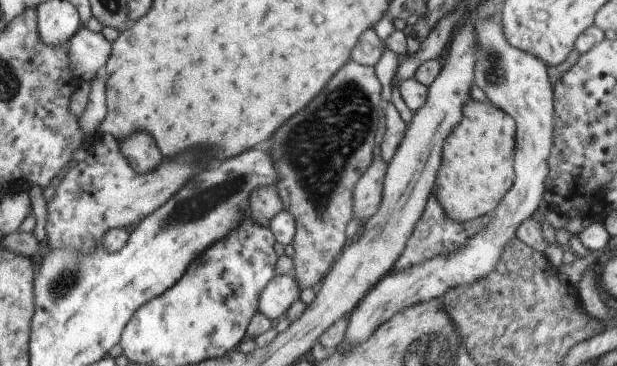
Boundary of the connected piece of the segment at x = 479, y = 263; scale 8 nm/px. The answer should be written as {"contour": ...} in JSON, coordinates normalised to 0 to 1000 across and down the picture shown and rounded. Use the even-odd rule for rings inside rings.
{"contour":[[[794,44],[778,55],[770,68],[773,107],[773,164],[768,191],[768,227],[784,249],[789,270],[804,292],[820,303],[830,325],[835,325],[836,352],[836,418],[833,429],[835,492],[823,527],[814,541],[807,566],[797,582],[794,609],[768,648],[757,658],[752,678],[726,694],[724,699],[707,699],[666,732],[642,743],[639,738],[626,749],[609,779],[605,779],[596,801],[583,820],[583,828],[564,861],[566,880],[556,921],[549,937],[551,956],[572,956],[583,940],[596,932],[598,921],[640,855],[648,852],[663,833],[674,825],[694,822],[720,806],[729,787],[739,787],[749,776],[765,776],[778,757],[791,751],[809,716],[815,675],[836,645],[840,617],[872,571],[872,555],[878,549],[885,481],[890,470],[888,432],[893,421],[898,352],[898,284],[893,210],[888,205],[887,178],[869,148],[851,142],[823,117],[815,87],[815,57],[810,46]]]}

